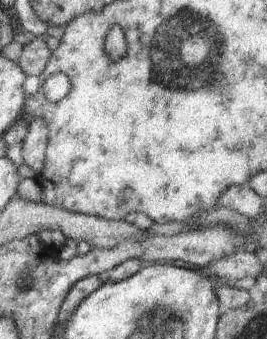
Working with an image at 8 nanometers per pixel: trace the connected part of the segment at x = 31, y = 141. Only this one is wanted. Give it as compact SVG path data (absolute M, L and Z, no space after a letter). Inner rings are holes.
M33 118L29 121L28 132L22 145L23 163L37 175L42 168L48 142L48 129L43 120Z

